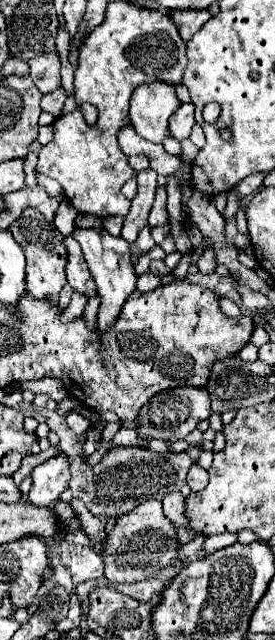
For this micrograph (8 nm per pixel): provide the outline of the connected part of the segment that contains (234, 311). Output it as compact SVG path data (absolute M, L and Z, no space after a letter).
M218 296L218 304L220 304L220 310L226 314L226 316L234 316L234 318L238 318L238 316L242 316L242 312L240 312L240 308L232 302L232 300L228 300L228 298L222 298L222 296Z

